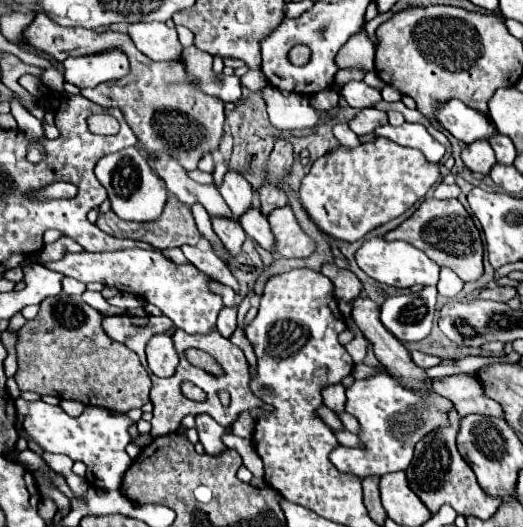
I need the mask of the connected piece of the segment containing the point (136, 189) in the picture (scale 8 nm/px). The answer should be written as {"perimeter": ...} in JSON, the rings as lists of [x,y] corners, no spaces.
{"perimeter":[[[129,146],[109,156],[103,156],[95,166],[95,176],[107,188],[111,210],[119,218],[145,222],[145,220],[157,220],[161,216],[163,206],[167,202],[167,190],[163,186],[163,180],[153,172],[149,160],[137,146]]]}

